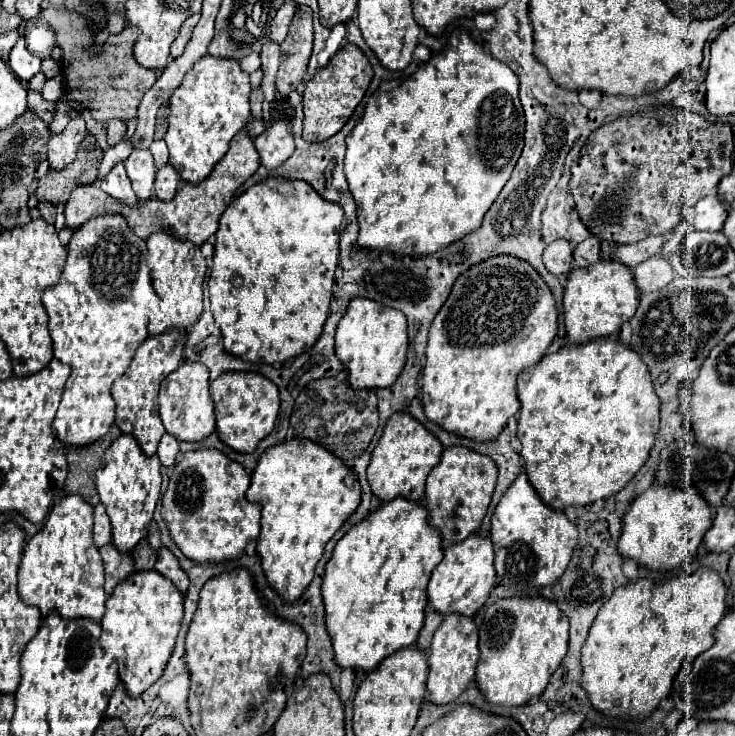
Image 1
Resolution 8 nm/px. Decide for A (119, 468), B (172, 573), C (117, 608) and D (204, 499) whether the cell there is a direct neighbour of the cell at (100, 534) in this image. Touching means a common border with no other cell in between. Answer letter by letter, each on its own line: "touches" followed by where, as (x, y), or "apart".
A: touches (109, 519)
B: apart
C: apart
D: apart

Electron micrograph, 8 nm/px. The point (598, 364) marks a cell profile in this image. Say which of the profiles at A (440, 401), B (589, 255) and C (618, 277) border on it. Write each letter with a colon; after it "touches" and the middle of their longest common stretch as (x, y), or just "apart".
A: touches (516, 384)
B: apart
C: touches (592, 339)

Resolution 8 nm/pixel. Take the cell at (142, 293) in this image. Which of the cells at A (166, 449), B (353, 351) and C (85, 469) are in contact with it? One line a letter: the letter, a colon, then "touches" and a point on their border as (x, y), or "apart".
A: apart
B: apart
C: touches (92, 442)

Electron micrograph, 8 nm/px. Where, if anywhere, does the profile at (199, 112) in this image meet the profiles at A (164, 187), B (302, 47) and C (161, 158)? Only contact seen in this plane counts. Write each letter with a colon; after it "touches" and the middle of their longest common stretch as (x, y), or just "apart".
A: touches (176, 171)
B: apart
C: touches (167, 150)

